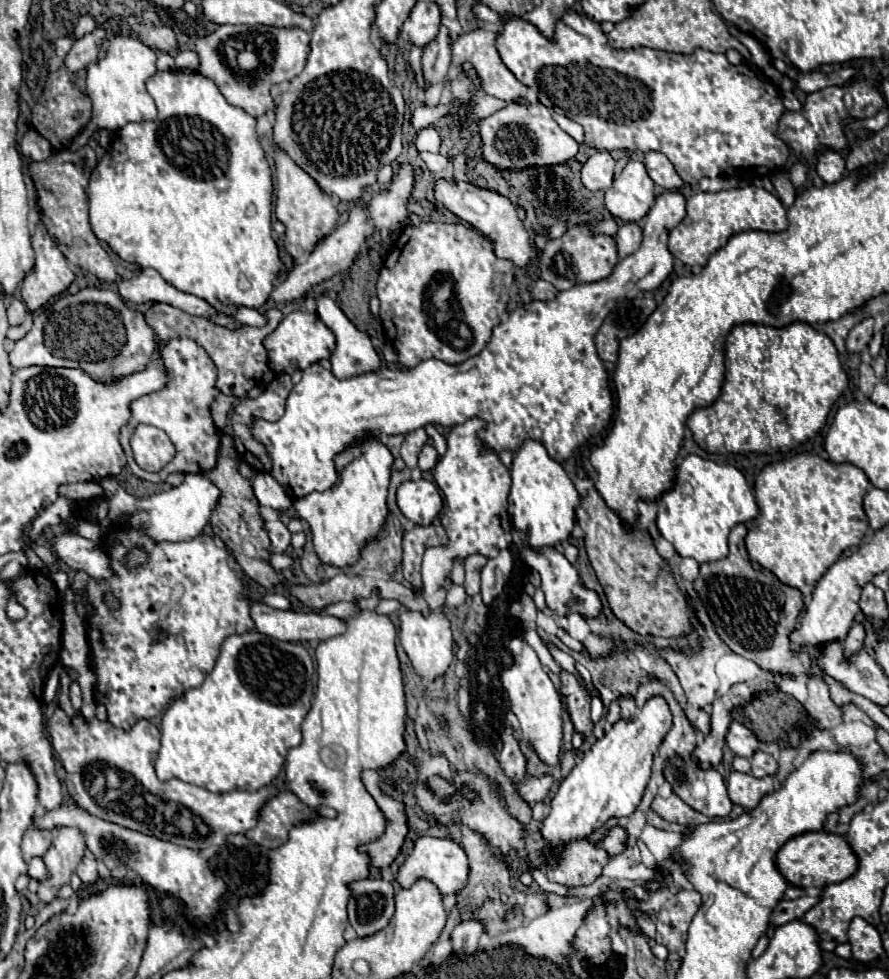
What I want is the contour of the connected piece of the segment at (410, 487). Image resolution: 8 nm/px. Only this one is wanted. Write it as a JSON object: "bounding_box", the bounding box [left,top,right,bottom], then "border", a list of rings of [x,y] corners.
{"bounding_box":[397,479,443,525],"border":[[[419,479],[419,481],[405,481],[399,485],[397,505],[409,521],[429,525],[439,515],[443,499],[435,483]]]}

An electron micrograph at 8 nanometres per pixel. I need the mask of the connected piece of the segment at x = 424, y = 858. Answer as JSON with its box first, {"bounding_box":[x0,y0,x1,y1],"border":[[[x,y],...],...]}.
{"bounding_box":[397,837,469,895],"border":[[[419,837],[413,845],[413,851],[405,857],[403,865],[399,867],[397,871],[397,881],[403,889],[411,887],[419,877],[425,877],[429,881],[433,881],[441,895],[451,895],[451,893],[457,893],[465,881],[467,881],[467,871],[469,871],[469,861],[467,861],[467,855],[465,851],[453,843],[453,841],[447,841],[447,839],[435,839],[435,837]]]}

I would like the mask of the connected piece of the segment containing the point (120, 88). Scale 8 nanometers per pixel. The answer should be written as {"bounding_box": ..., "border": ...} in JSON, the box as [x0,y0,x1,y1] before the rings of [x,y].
{"bounding_box":[70,35,157,151],"border":[[[115,35],[105,41],[105,57],[97,59],[87,67],[87,95],[93,101],[93,117],[89,125],[73,140],[70,151],[77,151],[79,147],[87,145],[95,129],[119,131],[127,123],[151,121],[157,115],[155,101],[147,93],[147,79],[157,71],[157,55],[153,49],[143,45],[137,37],[131,35]]]}

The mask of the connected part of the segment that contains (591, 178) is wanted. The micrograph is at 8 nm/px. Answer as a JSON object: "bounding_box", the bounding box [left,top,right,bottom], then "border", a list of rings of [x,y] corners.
{"bounding_box":[581,151,615,191],"border":[[[597,151],[581,169],[581,181],[589,191],[605,191],[615,175],[615,159],[607,151]]]}

